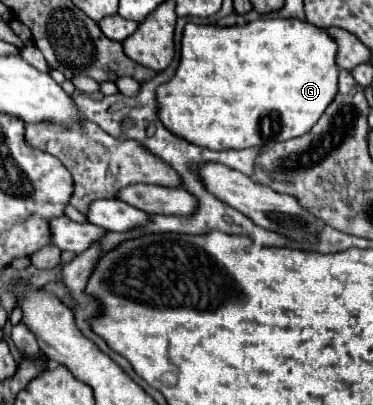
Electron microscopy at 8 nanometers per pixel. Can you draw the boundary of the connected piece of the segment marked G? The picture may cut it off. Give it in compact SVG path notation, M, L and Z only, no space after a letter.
M259 18L247 24L235 24L235 26L197 26L187 24L183 32L183 52L181 52L181 64L167 84L163 84L157 90L159 98L159 118L161 122L173 130L173 134L195 142L197 146L211 148L211 150L225 150L225 148L251 148L251 146L271 146L271 142L283 142L295 136L305 134L311 130L311 126L319 120L319 116L325 112L325 108L331 104L331 100L337 96L339 86L339 66L337 66L337 42L331 38L331 34L325 28L319 28L307 20L295 20L295 18Z

